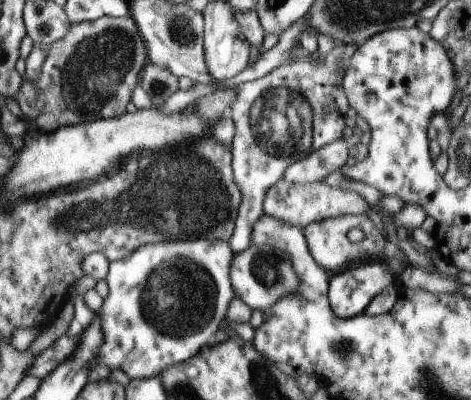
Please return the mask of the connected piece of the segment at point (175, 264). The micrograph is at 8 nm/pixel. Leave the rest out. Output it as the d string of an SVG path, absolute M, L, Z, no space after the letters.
M199 238L148 244L125 260L111 262L107 278L104 278L108 294L100 312L105 336L105 344L98 356L101 364L111 369L121 368L132 380L161 377L161 372L169 366L187 362L205 346L213 345L215 334L221 330L223 320L228 319L229 306L236 297L232 283L235 258L229 242Z

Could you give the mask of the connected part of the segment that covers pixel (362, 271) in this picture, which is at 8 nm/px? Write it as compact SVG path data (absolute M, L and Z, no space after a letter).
M383 259L361 262L330 275L328 306L337 318L356 317L364 312L373 296L392 284L395 284L395 276Z

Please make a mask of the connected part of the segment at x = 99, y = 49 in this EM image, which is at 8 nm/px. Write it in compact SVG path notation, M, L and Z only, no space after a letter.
M105 16L95 22L72 23L69 32L49 46L43 74L39 80L23 79L23 86L15 99L25 118L29 118L39 130L55 132L61 126L75 126L99 119L117 118L127 112L127 102L139 84L139 78L147 64L147 44L133 16L123 18Z

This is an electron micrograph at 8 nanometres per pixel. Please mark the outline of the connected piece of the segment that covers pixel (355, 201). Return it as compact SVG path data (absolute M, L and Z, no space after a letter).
M281 179L268 193L264 202L264 211L273 218L289 222L293 226L305 229L313 222L324 221L325 218L337 218L345 215L365 213L368 204L357 193L338 188L329 188L323 181L305 185L289 184Z

